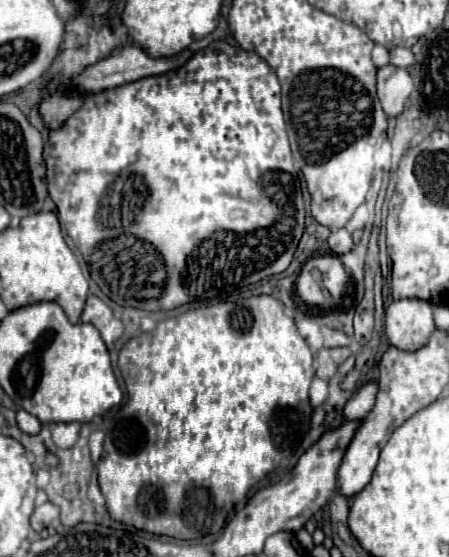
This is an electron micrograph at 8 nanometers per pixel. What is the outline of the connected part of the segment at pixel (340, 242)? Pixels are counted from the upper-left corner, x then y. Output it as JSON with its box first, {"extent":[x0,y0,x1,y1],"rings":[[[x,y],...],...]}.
{"extent":[328,229,352,255],"rings":[[[336,229],[336,231],[332,231],[332,235],[328,237],[328,245],[330,245],[330,249],[332,249],[332,253],[336,253],[336,255],[344,255],[344,253],[348,253],[350,249],[352,249],[352,235],[346,231],[346,229]]]}

